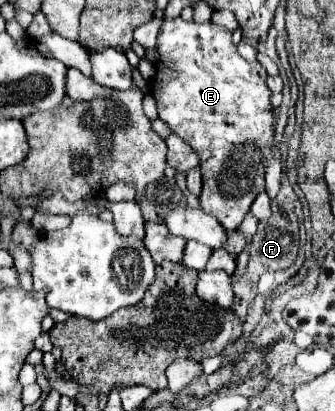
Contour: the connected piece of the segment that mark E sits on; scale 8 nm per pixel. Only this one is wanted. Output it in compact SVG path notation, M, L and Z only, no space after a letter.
M165 18L163 20L163 26L161 26L161 32L159 32L159 38L157 38L157 50L159 50L159 62L157 62L157 74L155 78L151 80L151 96L155 98L157 102L157 114L159 114L159 120L163 120L177 136L181 136L201 158L201 172L203 172L203 192L199 196L199 202L201 202L201 208L207 210L211 216L215 216L221 226L227 230L227 232L233 232L239 228L239 224L243 222L245 214L249 212L255 196L259 192L265 190L265 168L267 168L267 160L271 158L271 146L269 142L273 140L273 112L271 112L271 102L269 102L269 88L265 84L267 80L267 72L265 68L255 60L255 62L247 62L239 52L237 52L237 46L231 42L231 32L225 28L225 26L217 26L213 22L203 22L203 24L197 24L197 22L185 22L183 18Z

